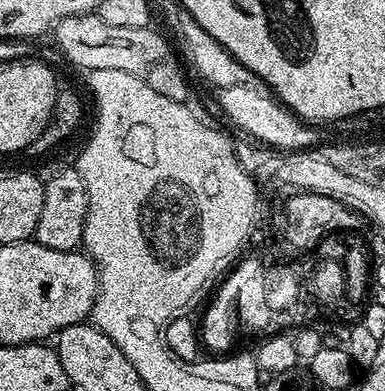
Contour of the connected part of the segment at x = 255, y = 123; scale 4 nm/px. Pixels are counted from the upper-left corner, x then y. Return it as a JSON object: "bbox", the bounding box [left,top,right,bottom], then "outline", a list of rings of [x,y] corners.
{"bbox":[216,85,323,151],"outline":[[[258,85],[227,87],[216,92],[217,101],[226,117],[240,132],[253,135],[272,150],[283,147],[299,147],[309,151],[320,146],[323,139],[318,128],[304,123],[296,114],[289,112],[274,95],[274,92]]]}

